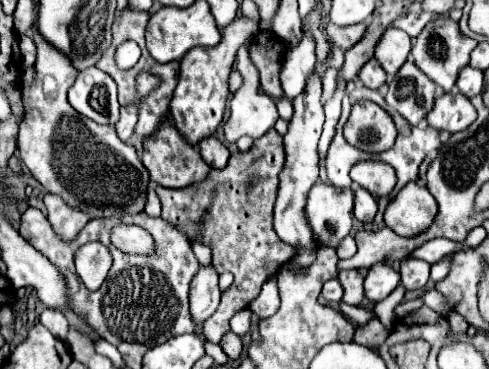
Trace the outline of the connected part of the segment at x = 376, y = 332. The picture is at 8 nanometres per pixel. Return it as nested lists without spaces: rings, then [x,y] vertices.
[[[378,318],[370,320],[366,326],[358,326],[356,334],[354,334],[354,342],[368,346],[368,348],[382,344],[386,338],[388,338],[388,332],[384,330],[384,326],[380,324]]]

